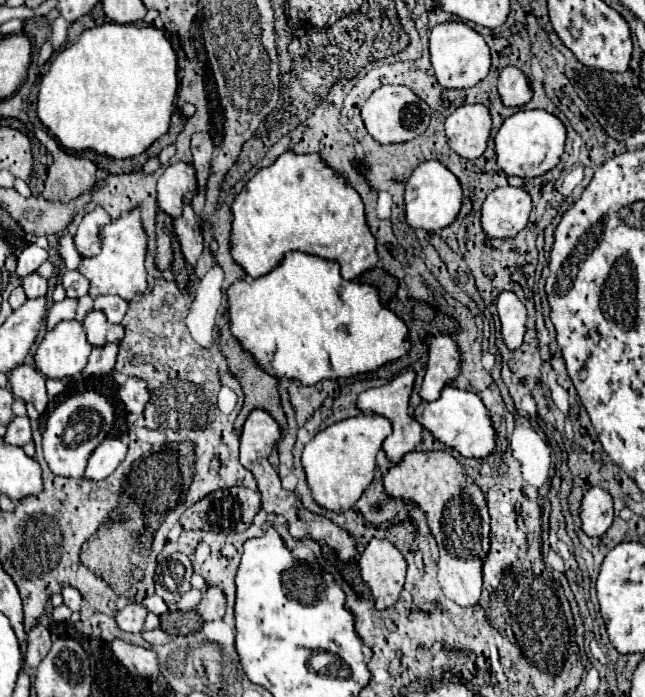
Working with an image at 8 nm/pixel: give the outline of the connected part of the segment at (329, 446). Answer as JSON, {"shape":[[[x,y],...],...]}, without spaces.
{"shape":[[[359,414],[341,420],[321,430],[303,450],[301,464],[307,476],[307,484],[313,500],[325,510],[347,512],[357,504],[363,490],[371,484],[375,472],[375,456],[381,450],[383,440],[391,434],[387,418],[377,414]]]}

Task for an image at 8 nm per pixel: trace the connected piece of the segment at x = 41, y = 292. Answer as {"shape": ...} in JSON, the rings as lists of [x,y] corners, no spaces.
{"shape":[[[35,272],[29,274],[29,276],[25,276],[25,280],[23,280],[21,286],[23,286],[27,298],[37,298],[37,296],[45,296],[47,294],[47,280],[41,278]]]}

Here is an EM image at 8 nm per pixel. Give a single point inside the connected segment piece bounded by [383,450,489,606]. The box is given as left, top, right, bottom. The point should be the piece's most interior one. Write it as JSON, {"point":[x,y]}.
{"point":[456,511]}

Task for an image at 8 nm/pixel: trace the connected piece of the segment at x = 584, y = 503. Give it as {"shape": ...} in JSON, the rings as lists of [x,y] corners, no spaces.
{"shape":[[[589,488],[581,500],[581,530],[587,536],[603,536],[613,522],[613,498],[601,488]]]}

